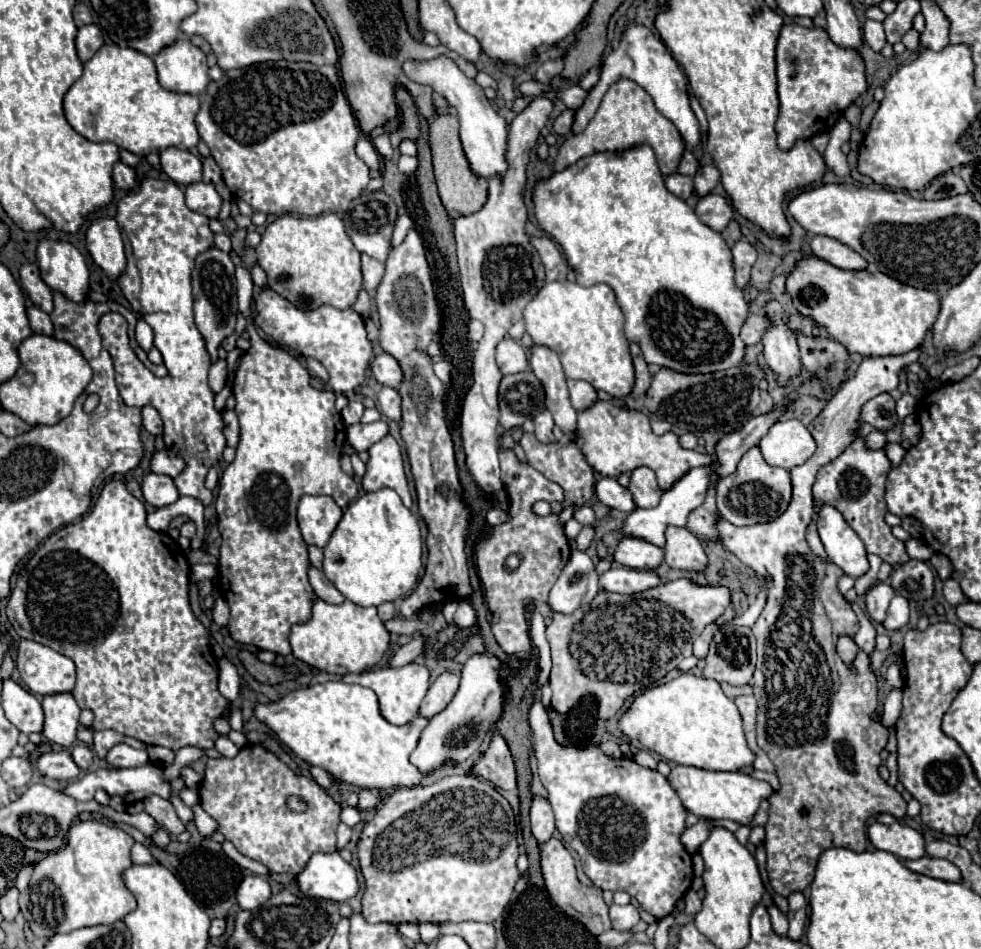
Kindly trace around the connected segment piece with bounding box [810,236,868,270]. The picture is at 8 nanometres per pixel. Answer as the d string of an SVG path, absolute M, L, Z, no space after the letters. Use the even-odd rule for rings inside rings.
M812 236L810 246L818 258L824 258L826 262L832 262L838 268L844 268L844 270L860 270L862 268L864 270L868 266L868 262L858 252L854 252L850 246L838 242L836 238Z

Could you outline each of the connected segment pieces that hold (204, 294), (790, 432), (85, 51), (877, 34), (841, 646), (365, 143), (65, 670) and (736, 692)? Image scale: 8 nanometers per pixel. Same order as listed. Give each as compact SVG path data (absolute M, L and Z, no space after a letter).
M210 246L206 252L196 256L196 266L192 272L192 290L194 290L194 320L200 334L206 340L208 352L212 362L218 358L220 342L234 332L236 314L238 314L238 300L236 300L236 278L234 278L234 264L230 256L216 246Z
M780 420L760 440L758 448L770 466L792 470L814 454L816 444L800 420Z
M88 24L88 26L82 26L78 30L76 50L78 50L78 58L82 62L88 62L102 44L104 44L104 36L96 24Z
M866 20L864 26L862 26L862 32L864 32L864 40L868 42L868 46L874 50L874 52L880 52L886 44L886 36L884 36L884 26L882 22L876 22L876 20Z
M842 636L840 640L838 640L838 654L840 654L840 658L844 660L844 662L852 662L852 658L856 656L856 644L854 644L854 640L852 638L848 638L848 636Z
M362 134L362 136L358 138L358 142L356 142L356 154L366 162L368 168L378 168L380 156L378 156L378 152L376 152L376 148L374 148L374 144L370 142L368 136Z
M20 640L16 666L24 684L40 696L72 692L76 686L76 666L70 658L32 640Z
M722 682L720 686L722 686L722 690L724 690L724 694L726 694L728 698L736 698L736 696L750 695L753 693L753 688L750 688L748 684L746 684L746 686L732 686L726 684L726 682Z

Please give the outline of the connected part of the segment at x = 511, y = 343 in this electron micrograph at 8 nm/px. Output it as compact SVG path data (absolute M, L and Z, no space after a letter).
M504 336L502 342L496 346L496 364L502 374L524 372L528 368L524 346L518 340Z

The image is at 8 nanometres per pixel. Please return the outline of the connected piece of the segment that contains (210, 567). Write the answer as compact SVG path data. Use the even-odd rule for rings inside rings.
M194 564L190 572L192 572L192 582L200 582L200 580L206 580L208 576L216 576L216 566L214 564Z

